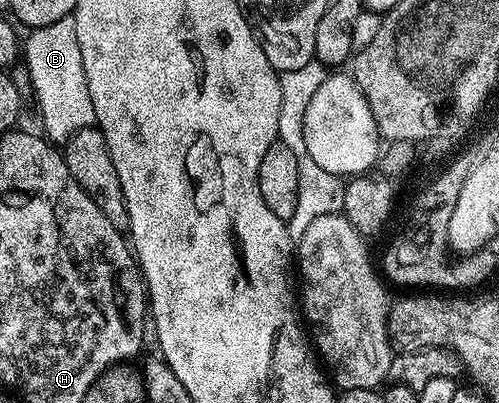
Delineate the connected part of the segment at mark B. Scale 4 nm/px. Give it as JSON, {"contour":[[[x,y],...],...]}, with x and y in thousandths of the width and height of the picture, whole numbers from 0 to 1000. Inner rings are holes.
{"contour":[[[148,42],[108,50],[108,60],[70,67],[64,84],[44,104],[44,149],[56,159],[52,181],[64,228],[72,228],[72,258],[80,268],[80,293],[88,300],[86,340],[106,357],[126,357],[174,313],[192,313],[188,288],[188,248],[180,248],[180,228],[172,218],[172,169],[164,169],[164,119],[156,119],[156,69],[148,69]]]}

